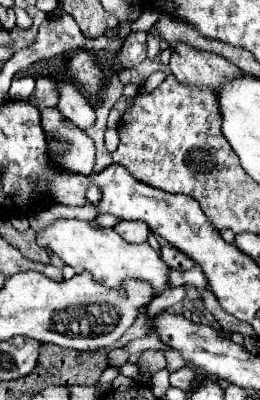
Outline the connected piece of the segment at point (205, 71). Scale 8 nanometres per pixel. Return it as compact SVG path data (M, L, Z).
M178 42L172 46L172 58L168 66L182 84L208 86L214 92L228 76L234 76L240 72L236 64L228 62L220 54L196 50L184 42Z

